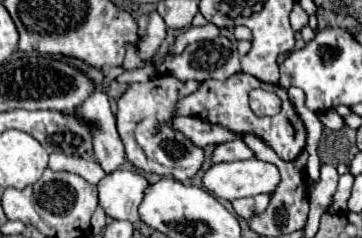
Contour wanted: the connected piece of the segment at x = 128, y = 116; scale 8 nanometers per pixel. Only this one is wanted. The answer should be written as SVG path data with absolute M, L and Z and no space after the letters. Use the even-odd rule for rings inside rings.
M170 75L156 77L146 83L132 83L118 101L116 127L124 143L126 159L142 171L174 177L178 181L192 179L204 163L204 149L196 147L188 137L170 129L170 119L176 117L176 103L198 89L198 81L178 81Z

